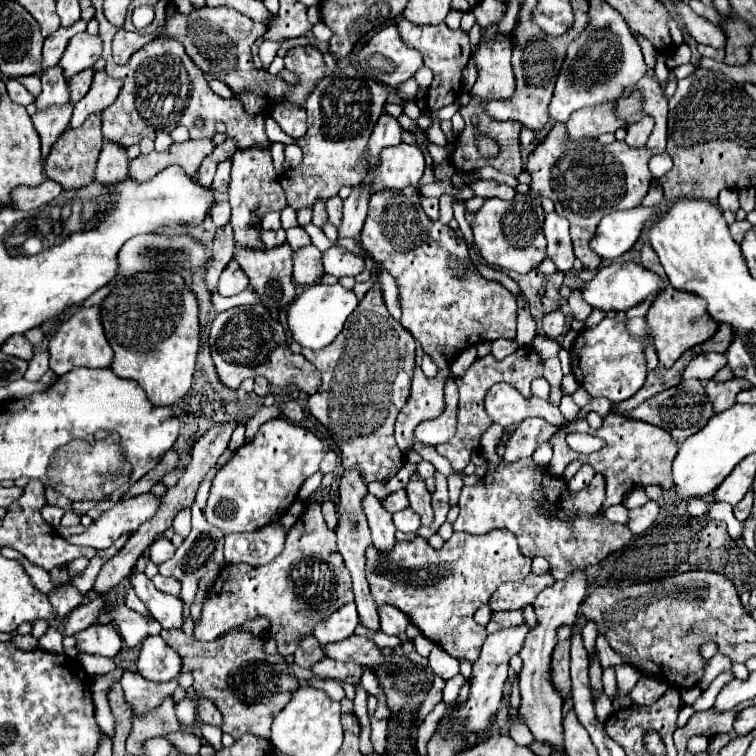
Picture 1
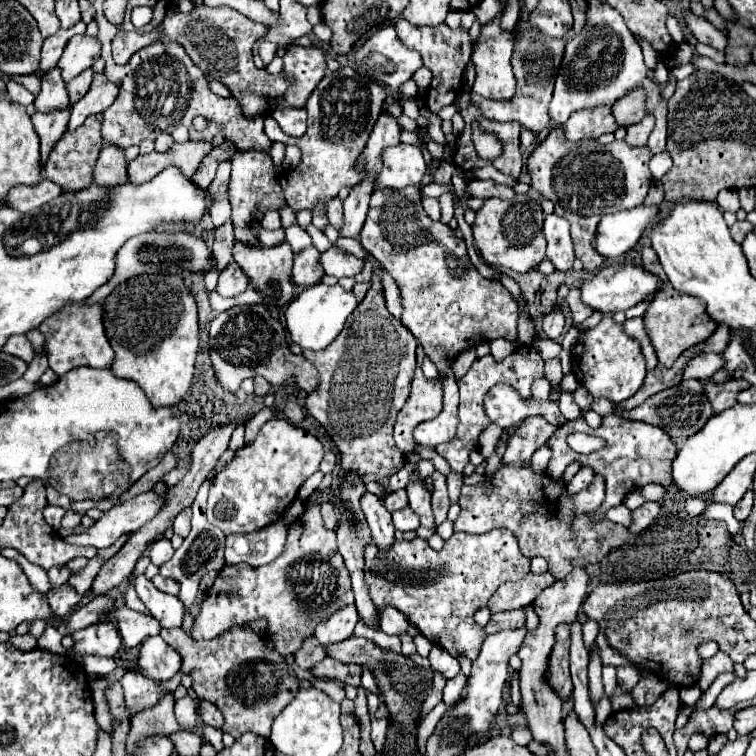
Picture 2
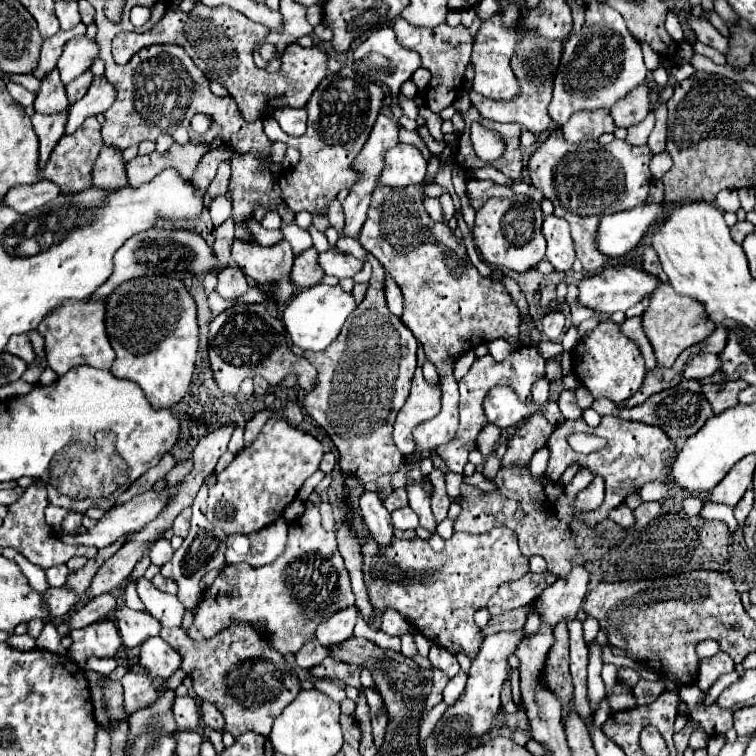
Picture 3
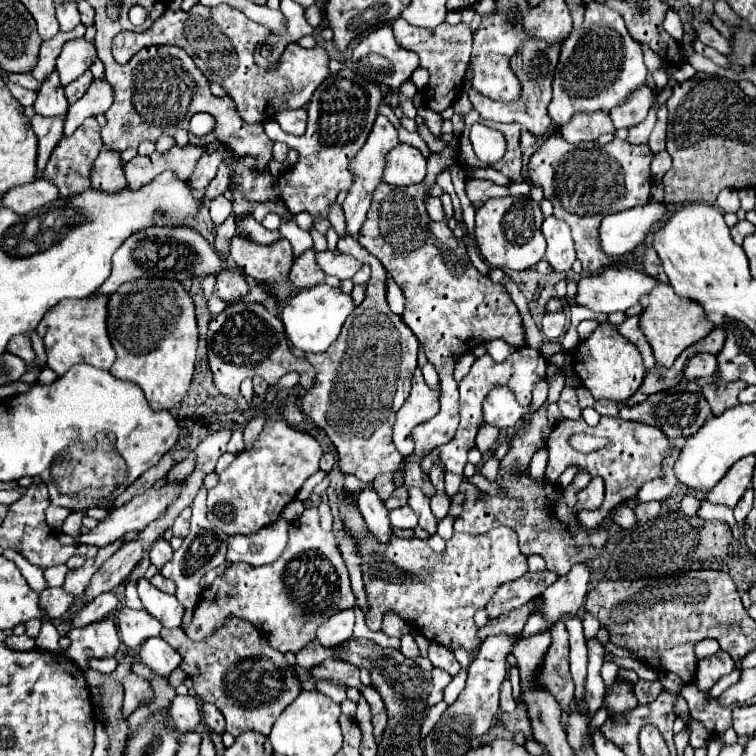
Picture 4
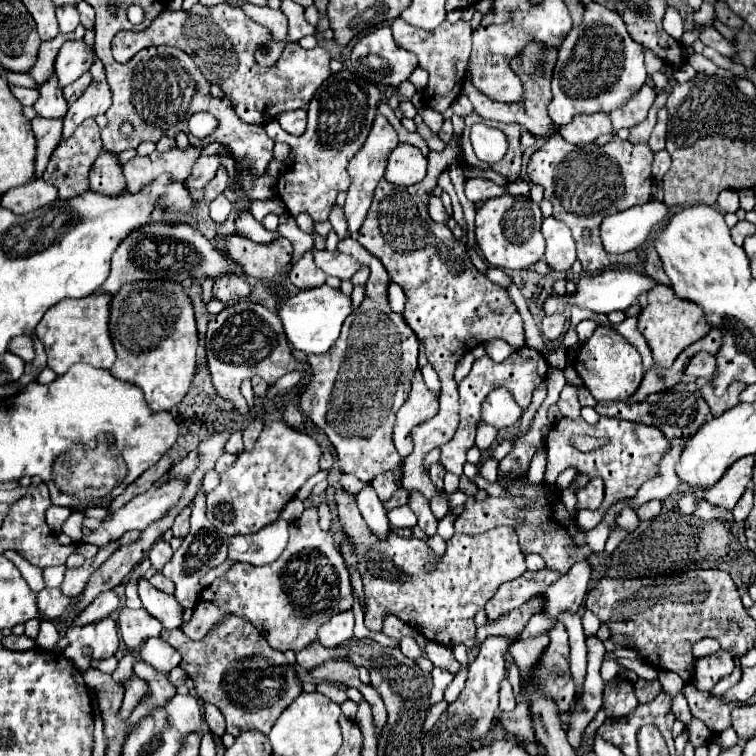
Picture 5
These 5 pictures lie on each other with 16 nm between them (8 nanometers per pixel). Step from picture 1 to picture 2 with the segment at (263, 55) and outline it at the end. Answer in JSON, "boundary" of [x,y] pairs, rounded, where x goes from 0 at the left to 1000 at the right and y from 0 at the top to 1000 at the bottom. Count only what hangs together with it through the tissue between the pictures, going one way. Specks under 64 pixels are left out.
{"boundary":[[[349,53],[349,56],[344,58],[344,77],[347,77],[347,82],[349,82],[349,90],[360,82],[360,77],[365,74],[365,69],[368,69],[368,58],[354,56],[354,53]]]}

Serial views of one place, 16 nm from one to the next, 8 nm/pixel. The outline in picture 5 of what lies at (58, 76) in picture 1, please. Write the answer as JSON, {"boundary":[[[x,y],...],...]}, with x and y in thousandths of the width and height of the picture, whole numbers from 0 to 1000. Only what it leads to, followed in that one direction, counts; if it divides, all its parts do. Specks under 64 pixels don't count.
{"boundary":[[[74,98],[53,114],[53,127],[45,138],[45,146],[50,153],[85,153],[90,143],[90,135],[82,124],[82,116],[77,114]]]}

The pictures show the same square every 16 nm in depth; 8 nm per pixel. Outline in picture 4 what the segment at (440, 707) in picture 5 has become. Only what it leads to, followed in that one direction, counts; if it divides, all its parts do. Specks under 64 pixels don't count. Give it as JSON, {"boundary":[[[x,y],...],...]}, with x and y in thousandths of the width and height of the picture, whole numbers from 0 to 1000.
{"boundary":[[[582,929],[582,931],[577,931],[577,934],[571,934],[569,939],[566,939],[566,944],[563,944],[563,950],[561,950],[561,958],[558,958],[558,963],[556,963],[556,979],[561,979],[569,968],[571,968],[571,963],[574,963],[574,958],[582,952],[582,947],[585,947],[585,942],[593,937],[593,931],[590,929]]]}

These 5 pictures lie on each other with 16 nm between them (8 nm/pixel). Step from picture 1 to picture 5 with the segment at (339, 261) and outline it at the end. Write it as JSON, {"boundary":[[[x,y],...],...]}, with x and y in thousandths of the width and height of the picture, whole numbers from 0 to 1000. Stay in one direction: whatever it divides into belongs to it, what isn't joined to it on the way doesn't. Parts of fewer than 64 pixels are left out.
{"boundary":[[[415,331],[415,344],[418,352],[426,354],[434,365],[444,365],[450,370],[466,368],[476,357],[476,347],[468,344],[466,339],[450,336],[450,333],[431,333],[431,331]]]}

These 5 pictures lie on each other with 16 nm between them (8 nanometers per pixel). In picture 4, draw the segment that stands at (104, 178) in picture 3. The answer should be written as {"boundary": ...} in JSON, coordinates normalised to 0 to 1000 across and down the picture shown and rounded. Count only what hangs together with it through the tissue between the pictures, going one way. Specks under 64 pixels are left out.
{"boundary":[[[135,196],[122,222],[122,249],[138,254],[156,254],[164,246],[164,214],[159,209],[159,201],[143,201],[143,196]]]}

